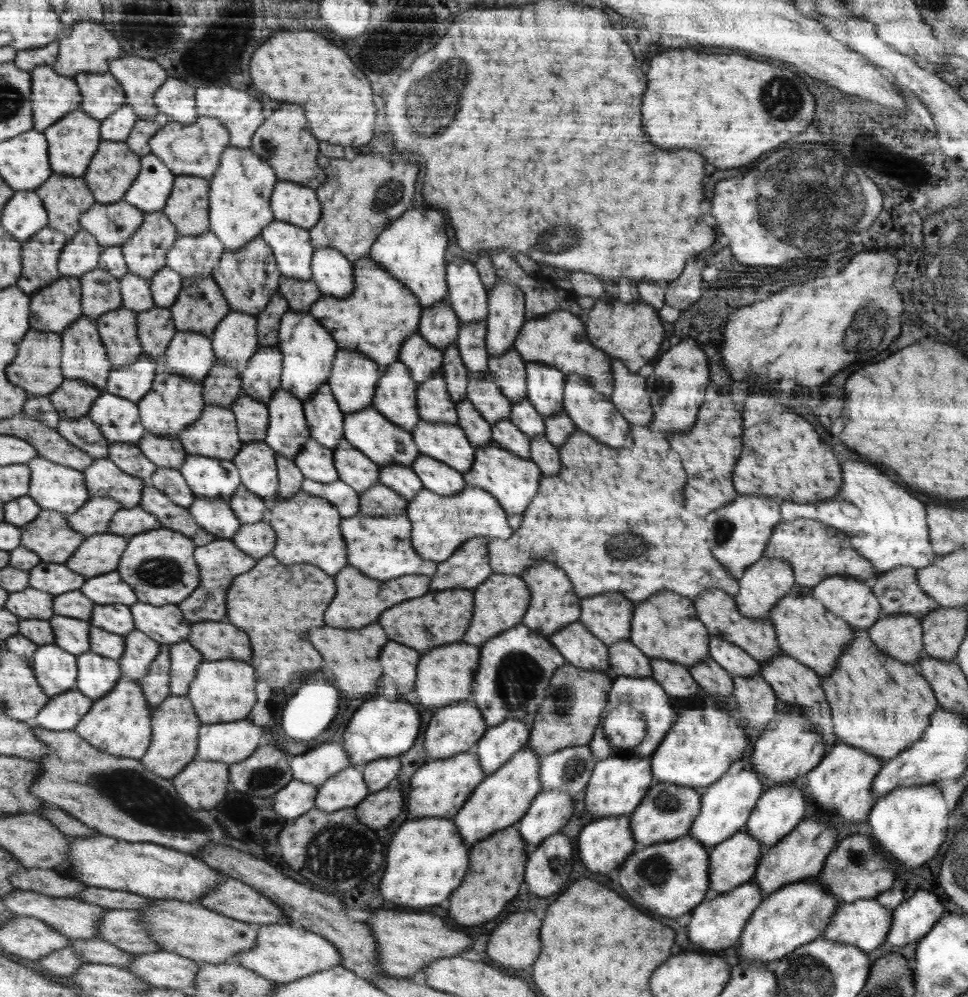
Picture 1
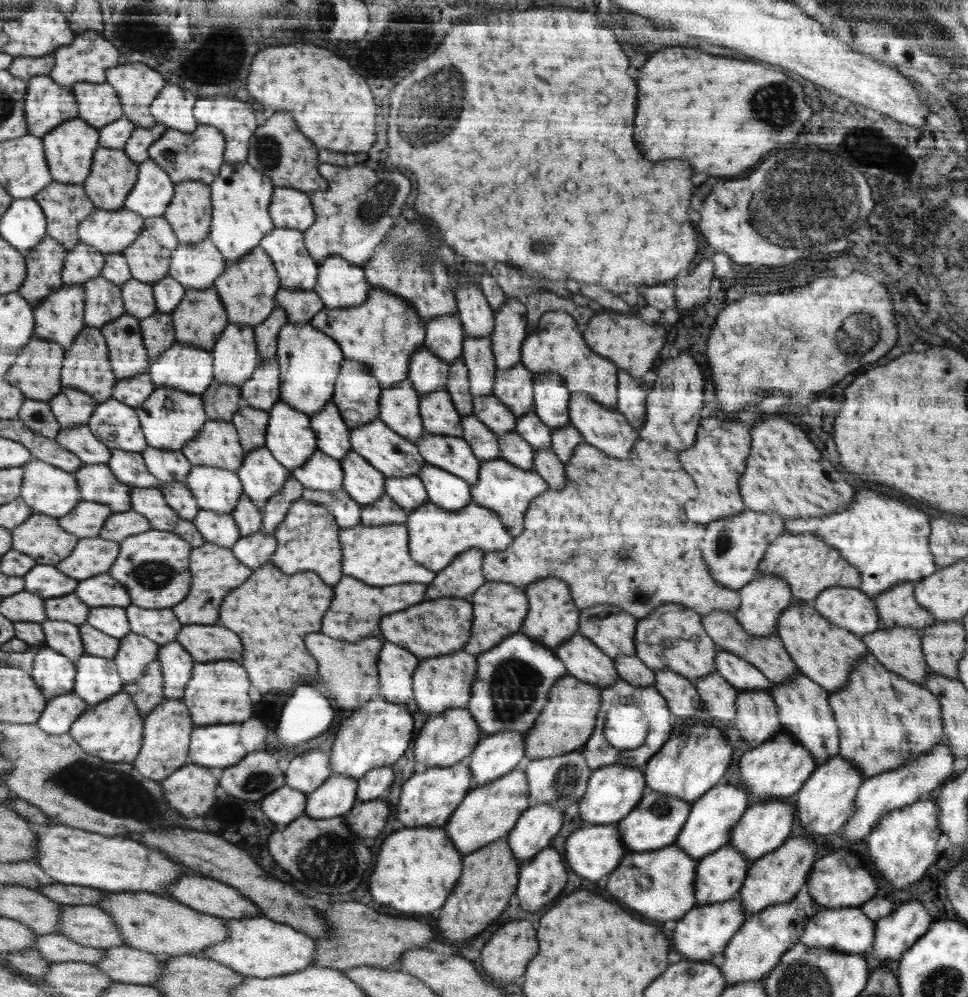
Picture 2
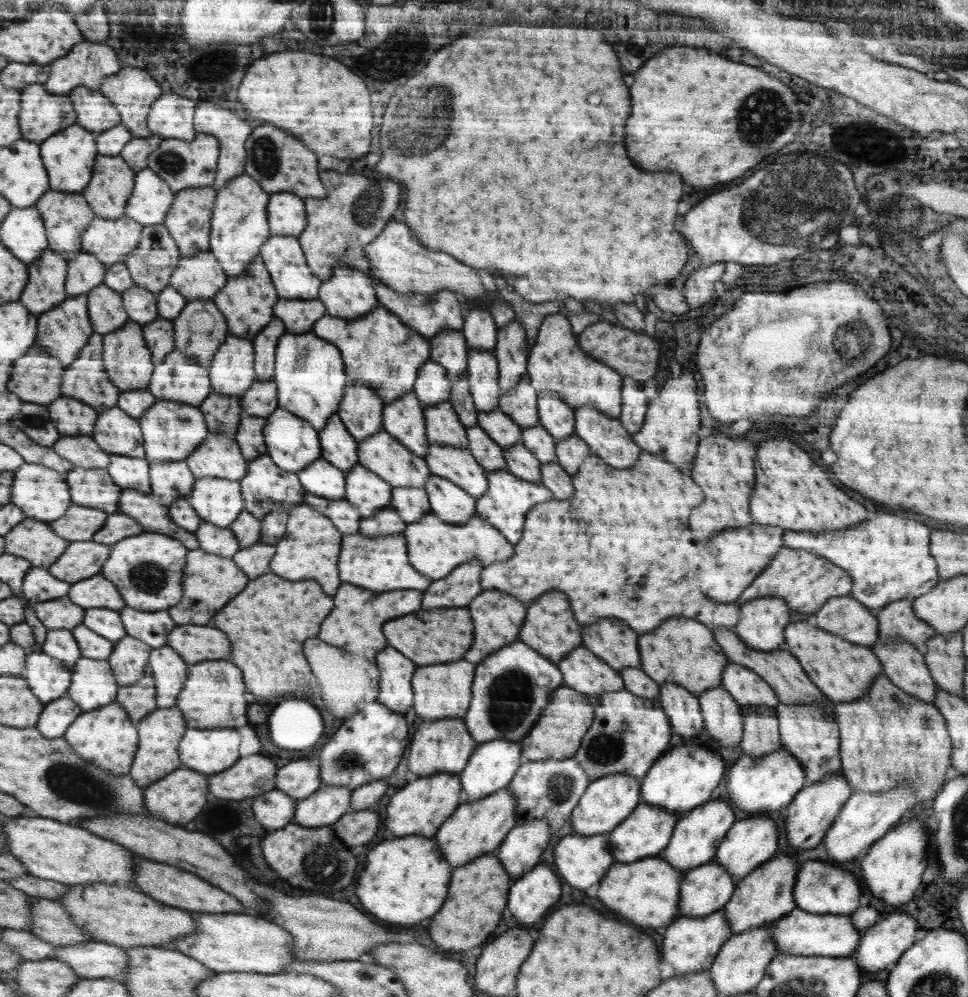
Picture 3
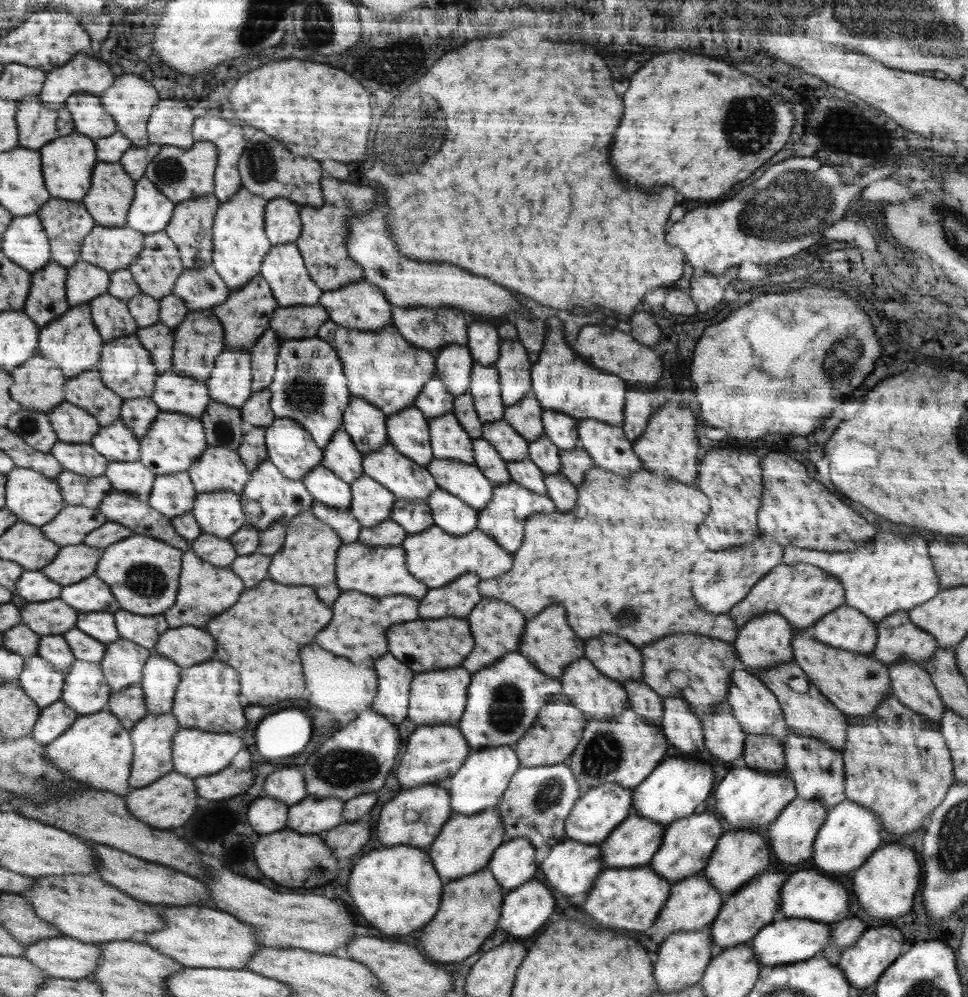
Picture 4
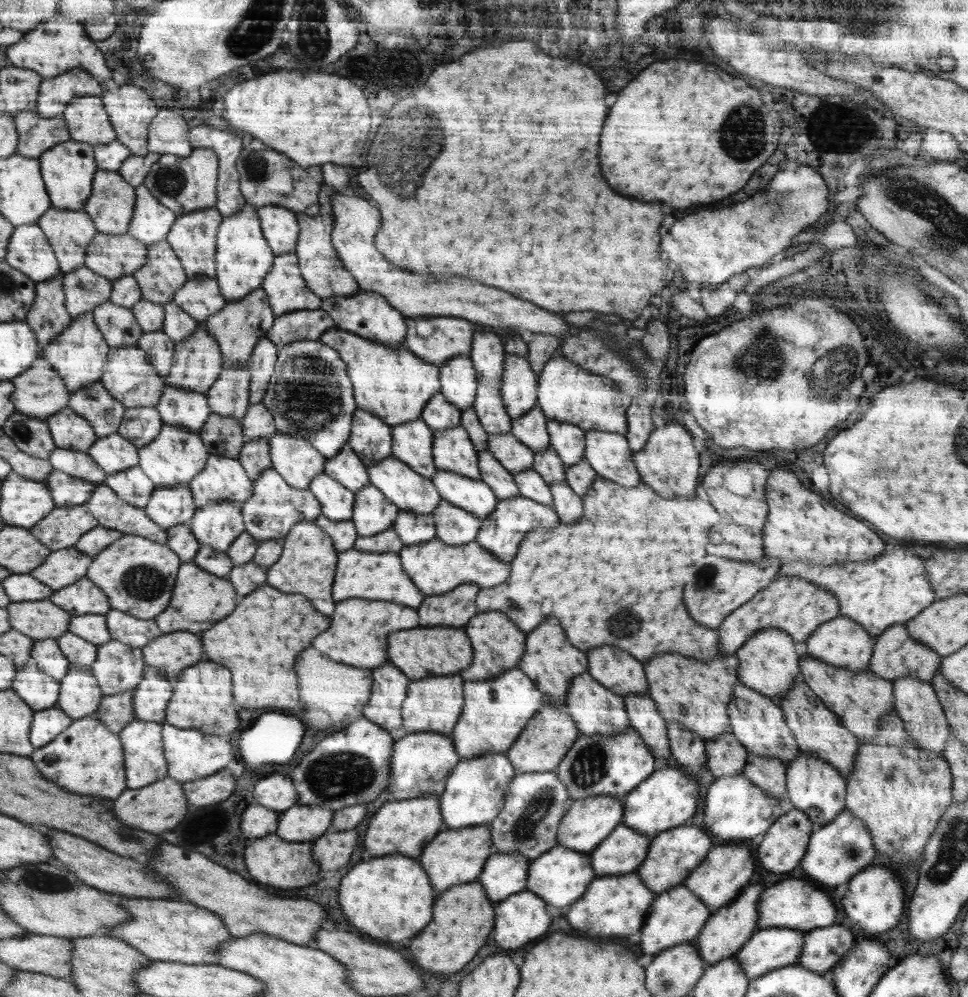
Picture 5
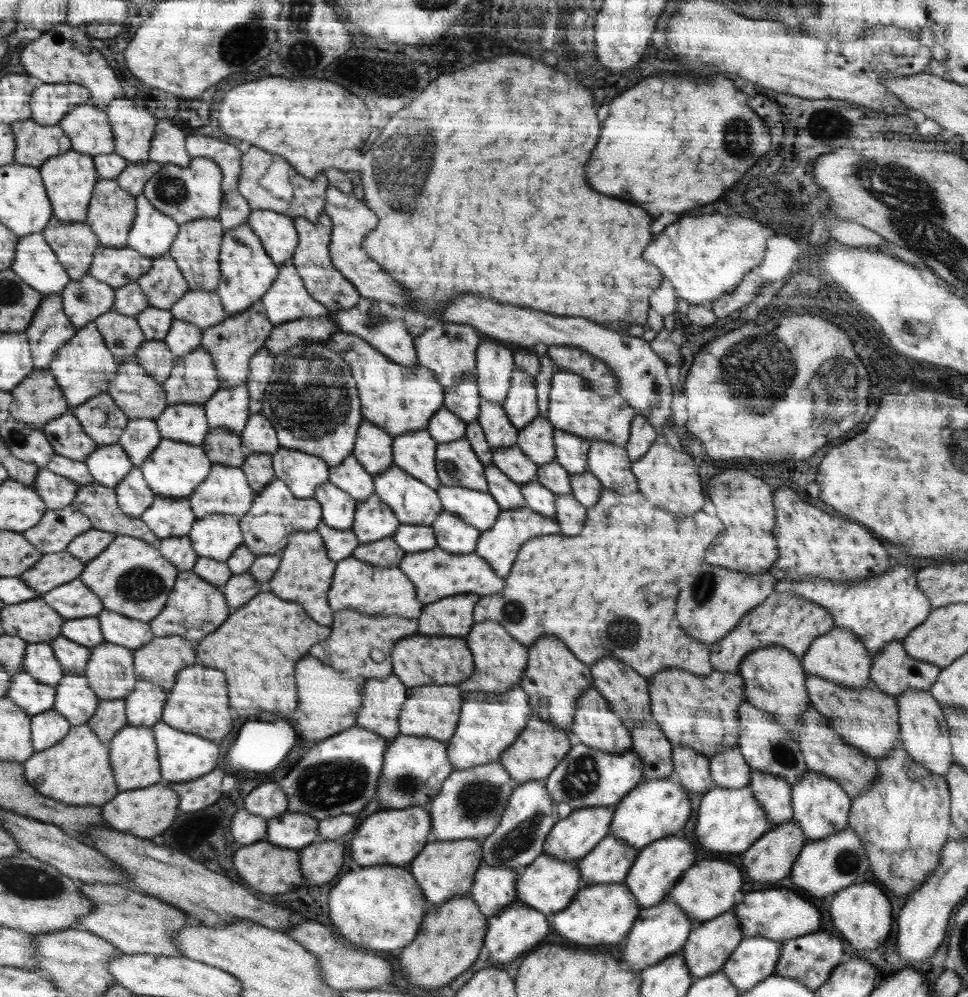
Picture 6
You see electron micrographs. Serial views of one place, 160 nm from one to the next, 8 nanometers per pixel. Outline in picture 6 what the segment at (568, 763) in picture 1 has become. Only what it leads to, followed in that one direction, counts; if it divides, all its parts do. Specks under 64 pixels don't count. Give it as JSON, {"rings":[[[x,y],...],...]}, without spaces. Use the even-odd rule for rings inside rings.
{"rings":[[[544,780],[517,784],[508,799],[506,810],[494,832],[482,841],[483,861],[488,866],[507,866],[519,872],[538,860],[546,848],[547,837],[554,828],[552,797]]]}

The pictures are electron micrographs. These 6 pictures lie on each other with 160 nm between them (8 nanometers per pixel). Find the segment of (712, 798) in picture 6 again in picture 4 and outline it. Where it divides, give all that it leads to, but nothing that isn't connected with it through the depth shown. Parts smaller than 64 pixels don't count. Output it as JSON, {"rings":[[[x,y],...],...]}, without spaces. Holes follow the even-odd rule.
{"rings":[[[731,767],[716,786],[714,796],[716,810],[728,824],[736,826],[737,830],[756,830],[758,826],[768,825],[776,820],[787,804],[797,797],[797,790],[786,770],[784,773],[765,773],[750,767]]]}

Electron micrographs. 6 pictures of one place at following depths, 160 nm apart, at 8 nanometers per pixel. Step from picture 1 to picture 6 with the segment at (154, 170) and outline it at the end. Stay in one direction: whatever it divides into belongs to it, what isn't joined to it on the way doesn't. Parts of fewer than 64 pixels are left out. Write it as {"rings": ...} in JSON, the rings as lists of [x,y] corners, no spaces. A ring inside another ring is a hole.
{"rings":[[[140,194],[140,218],[131,227],[132,238],[127,238],[127,245],[151,259],[163,257],[170,253],[179,226],[174,219],[156,210],[147,196]]]}

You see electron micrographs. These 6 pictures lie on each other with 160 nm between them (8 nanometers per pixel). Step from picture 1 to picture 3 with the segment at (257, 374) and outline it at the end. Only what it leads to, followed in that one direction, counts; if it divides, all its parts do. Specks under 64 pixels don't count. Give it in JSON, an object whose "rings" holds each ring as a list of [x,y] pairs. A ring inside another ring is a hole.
{"rings":[[[272,379],[255,382],[240,398],[240,406],[244,414],[253,417],[268,417],[279,406],[278,386]]]}

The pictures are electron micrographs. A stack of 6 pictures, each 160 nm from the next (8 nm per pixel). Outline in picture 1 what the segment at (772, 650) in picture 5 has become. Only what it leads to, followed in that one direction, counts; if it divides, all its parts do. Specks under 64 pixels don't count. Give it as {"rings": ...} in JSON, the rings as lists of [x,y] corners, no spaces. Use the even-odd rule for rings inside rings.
{"rings":[[[760,557],[737,580],[739,591],[734,599],[746,618],[768,618],[770,609],[794,586],[795,576],[789,562]]]}

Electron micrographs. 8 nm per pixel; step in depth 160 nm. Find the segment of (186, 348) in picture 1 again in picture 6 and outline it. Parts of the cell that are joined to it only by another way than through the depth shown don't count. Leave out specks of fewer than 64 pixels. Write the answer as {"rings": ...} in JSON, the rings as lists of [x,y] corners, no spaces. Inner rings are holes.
{"rings":[[[198,403],[169,404],[155,421],[162,438],[168,440],[202,446],[210,432],[206,406]]]}

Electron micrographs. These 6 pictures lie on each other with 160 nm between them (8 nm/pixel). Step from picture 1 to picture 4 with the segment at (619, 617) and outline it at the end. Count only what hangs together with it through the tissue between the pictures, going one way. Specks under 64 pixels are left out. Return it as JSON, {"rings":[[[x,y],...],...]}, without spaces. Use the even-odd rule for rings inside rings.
{"rings":[[[601,634],[600,638],[590,638],[586,640],[585,656],[590,662],[595,663],[596,670],[600,674],[604,674],[606,678],[616,680],[621,685],[628,680],[642,681],[643,674],[643,656],[641,649],[630,642],[625,641],[622,637],[617,637],[615,634]]]}

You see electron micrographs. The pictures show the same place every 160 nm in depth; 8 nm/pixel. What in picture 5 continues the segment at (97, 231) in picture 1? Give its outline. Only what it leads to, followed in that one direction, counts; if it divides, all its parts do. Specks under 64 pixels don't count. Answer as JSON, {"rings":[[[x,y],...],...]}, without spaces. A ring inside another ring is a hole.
{"rings":[[[99,231],[92,237],[86,249],[84,267],[100,276],[114,280],[120,276],[132,275],[135,270],[147,265],[147,246],[128,233],[109,235]]]}

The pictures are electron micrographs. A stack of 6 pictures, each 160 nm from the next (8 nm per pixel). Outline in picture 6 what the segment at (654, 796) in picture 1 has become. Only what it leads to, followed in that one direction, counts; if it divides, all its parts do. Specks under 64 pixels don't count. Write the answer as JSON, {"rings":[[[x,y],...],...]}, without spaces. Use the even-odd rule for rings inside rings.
{"rings":[[[606,835],[586,857],[578,860],[582,888],[592,884],[623,883],[639,850]]]}

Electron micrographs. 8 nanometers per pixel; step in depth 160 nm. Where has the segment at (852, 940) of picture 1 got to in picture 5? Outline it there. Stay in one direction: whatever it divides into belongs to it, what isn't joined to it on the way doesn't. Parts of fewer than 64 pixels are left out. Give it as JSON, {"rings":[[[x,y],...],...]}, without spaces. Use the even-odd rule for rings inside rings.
{"rings":[[[763,928],[758,929],[740,947],[740,950],[734,955],[736,962],[744,969],[746,976],[750,980],[761,977],[763,974],[782,968],[783,966],[798,964],[800,951],[804,944],[804,935],[806,932],[798,929],[789,928]]]}

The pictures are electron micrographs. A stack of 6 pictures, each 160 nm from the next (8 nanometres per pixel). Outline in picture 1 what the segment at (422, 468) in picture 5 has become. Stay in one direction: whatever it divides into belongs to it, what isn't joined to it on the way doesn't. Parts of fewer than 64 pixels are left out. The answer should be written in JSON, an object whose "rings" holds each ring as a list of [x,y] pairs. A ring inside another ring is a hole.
{"rings":[[[396,361],[392,366],[388,366],[384,371],[384,376],[379,378],[373,405],[380,414],[391,419],[393,423],[403,427],[404,430],[413,431],[422,420],[418,416],[419,410],[416,410],[416,393],[416,382],[411,377],[408,367],[403,362]]]}

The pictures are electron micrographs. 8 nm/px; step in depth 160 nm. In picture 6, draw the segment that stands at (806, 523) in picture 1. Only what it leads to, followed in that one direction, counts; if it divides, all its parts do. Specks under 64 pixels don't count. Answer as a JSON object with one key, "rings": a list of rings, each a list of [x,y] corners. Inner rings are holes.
{"rings":[[[775,590],[763,603],[744,614],[730,633],[711,644],[710,662],[713,671],[740,674],[742,659],[754,649],[766,645],[782,645],[798,658],[802,658],[816,638],[834,627],[833,616],[823,606],[801,599],[792,593],[777,593]]]}

